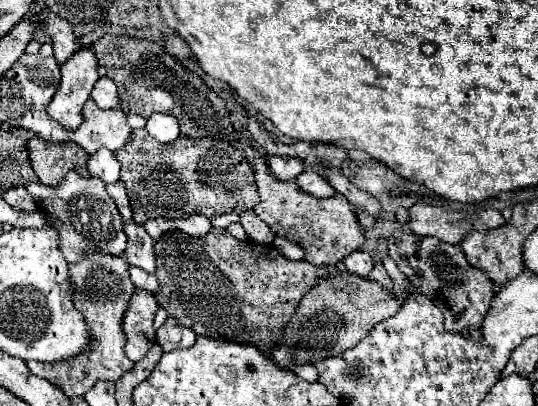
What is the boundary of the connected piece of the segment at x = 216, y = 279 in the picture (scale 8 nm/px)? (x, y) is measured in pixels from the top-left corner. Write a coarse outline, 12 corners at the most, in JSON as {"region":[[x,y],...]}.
{"region":[[170,230],[154,298],[196,334],[280,342],[336,266]]}

